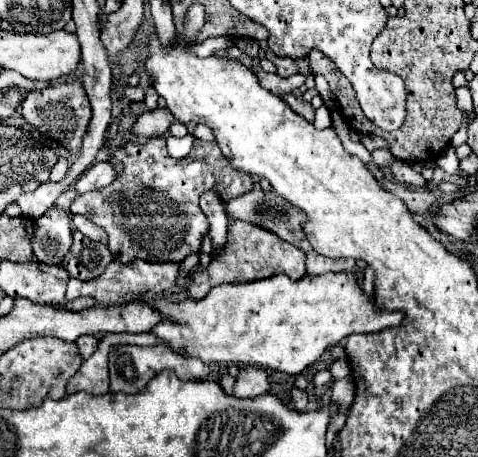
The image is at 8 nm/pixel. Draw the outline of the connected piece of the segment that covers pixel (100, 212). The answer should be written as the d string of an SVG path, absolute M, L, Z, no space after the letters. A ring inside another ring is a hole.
M150 137L146 143L126 143L110 157L110 163L116 171L116 179L100 191L76 197L70 211L88 215L96 225L106 229L108 249L120 263L134 259L150 263L184 261L188 255L200 251L202 237L208 231L208 219L198 205L200 195L216 185L220 197L230 201L252 189L252 177L234 169L228 159L224 159L216 141L194 139L190 155L174 159L166 151L164 137ZM116 191L122 199L108 205L106 199Z

